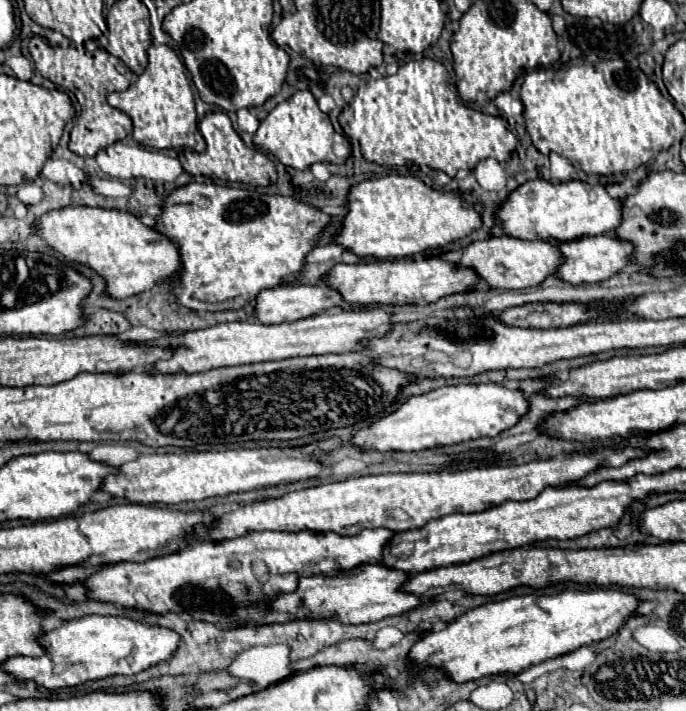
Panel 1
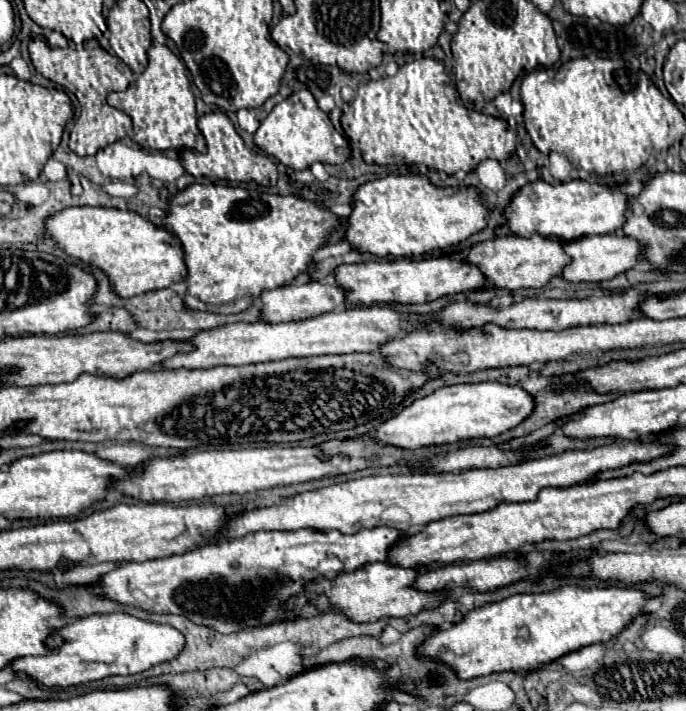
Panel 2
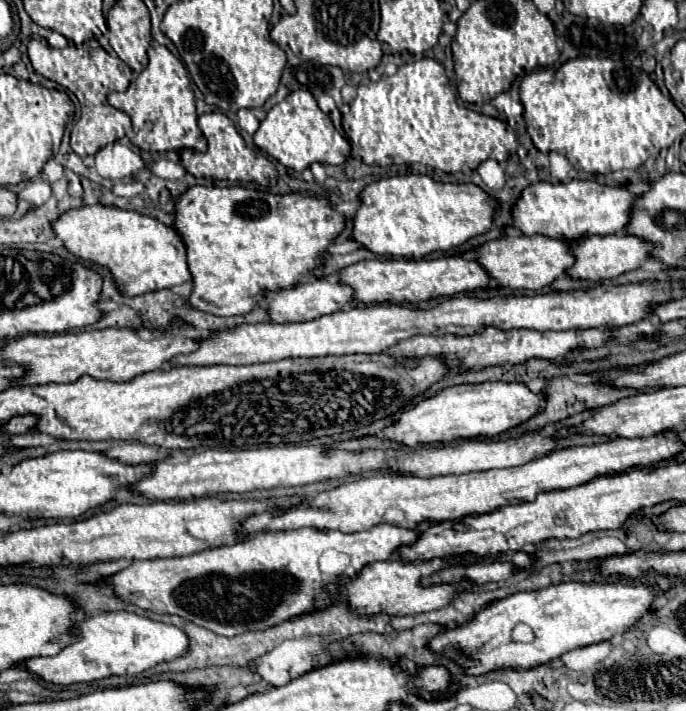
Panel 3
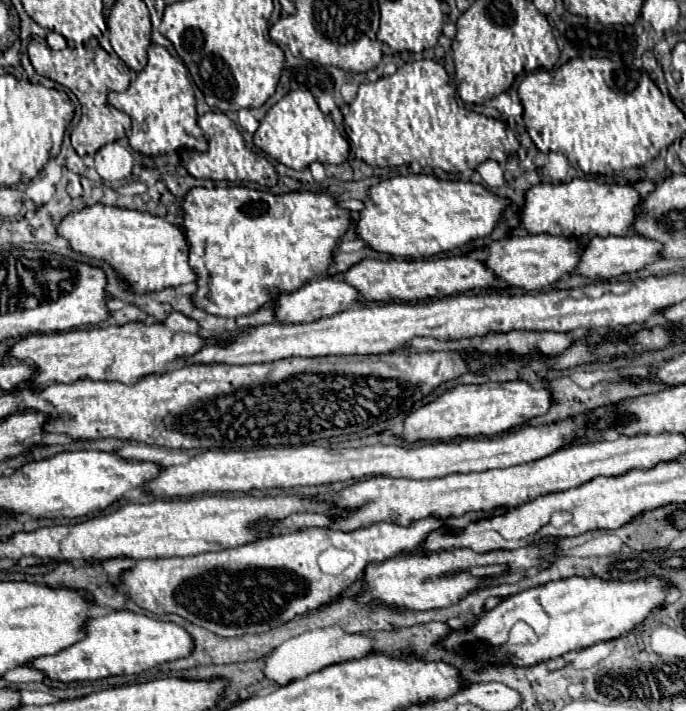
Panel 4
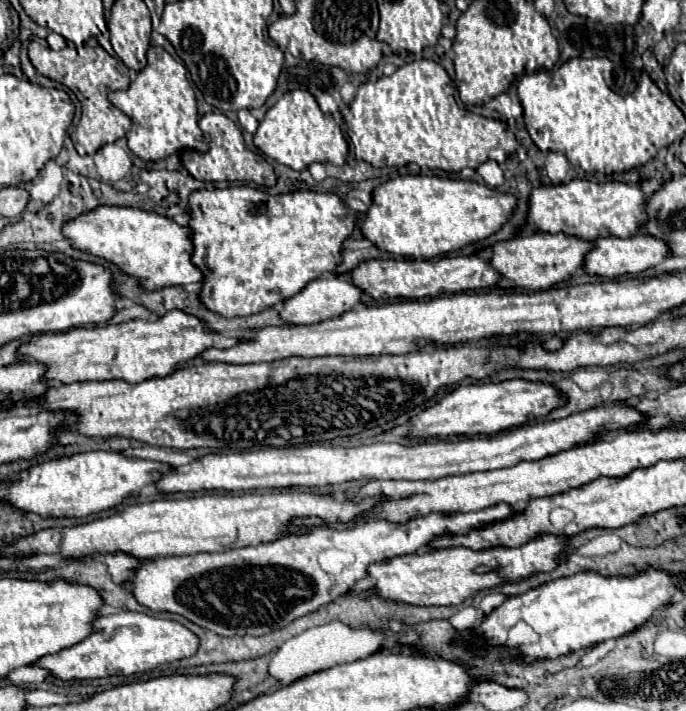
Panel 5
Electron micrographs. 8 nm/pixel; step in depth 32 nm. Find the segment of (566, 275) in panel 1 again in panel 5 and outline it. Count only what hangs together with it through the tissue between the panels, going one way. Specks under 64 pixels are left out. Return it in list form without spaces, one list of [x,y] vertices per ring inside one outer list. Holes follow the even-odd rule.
[[[634,234],[630,238],[618,238],[618,236],[596,238],[596,240],[592,240],[592,244],[594,244],[594,248],[584,256],[582,270],[590,276],[602,276],[602,278],[638,274],[638,272],[644,272],[646,268],[660,264],[668,256],[668,246],[662,240],[652,238],[648,234]]]

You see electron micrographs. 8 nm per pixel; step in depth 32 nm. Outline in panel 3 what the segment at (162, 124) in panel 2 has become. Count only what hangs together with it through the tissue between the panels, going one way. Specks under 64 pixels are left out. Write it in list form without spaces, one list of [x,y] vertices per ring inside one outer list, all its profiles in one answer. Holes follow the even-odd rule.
[[[152,42],[148,48],[148,66],[142,74],[128,86],[126,92],[110,92],[108,104],[126,112],[134,124],[132,144],[140,150],[166,152],[166,150],[206,150],[204,134],[196,124],[196,101],[190,88],[188,70],[182,60],[178,60],[166,46]]]

